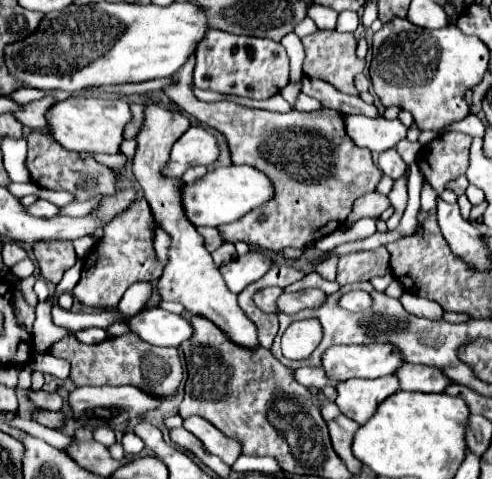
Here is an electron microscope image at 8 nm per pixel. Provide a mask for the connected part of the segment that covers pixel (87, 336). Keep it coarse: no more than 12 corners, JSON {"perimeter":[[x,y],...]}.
{"perimeter":[[90,327],[74,333],[80,341],[104,341],[106,329]]}

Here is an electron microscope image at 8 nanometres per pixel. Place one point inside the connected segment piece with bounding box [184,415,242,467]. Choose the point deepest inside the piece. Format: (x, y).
(228, 449)

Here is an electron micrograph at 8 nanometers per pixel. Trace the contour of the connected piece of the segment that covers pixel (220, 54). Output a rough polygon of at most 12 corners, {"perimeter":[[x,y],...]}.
{"perimeter":[[212,29],[194,85],[270,99],[288,85],[272,39]]}

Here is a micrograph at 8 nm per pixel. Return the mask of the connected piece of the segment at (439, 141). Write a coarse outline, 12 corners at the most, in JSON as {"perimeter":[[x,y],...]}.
{"perimeter":[[448,131],[418,153],[424,179],[442,193],[470,165],[472,137]]}

